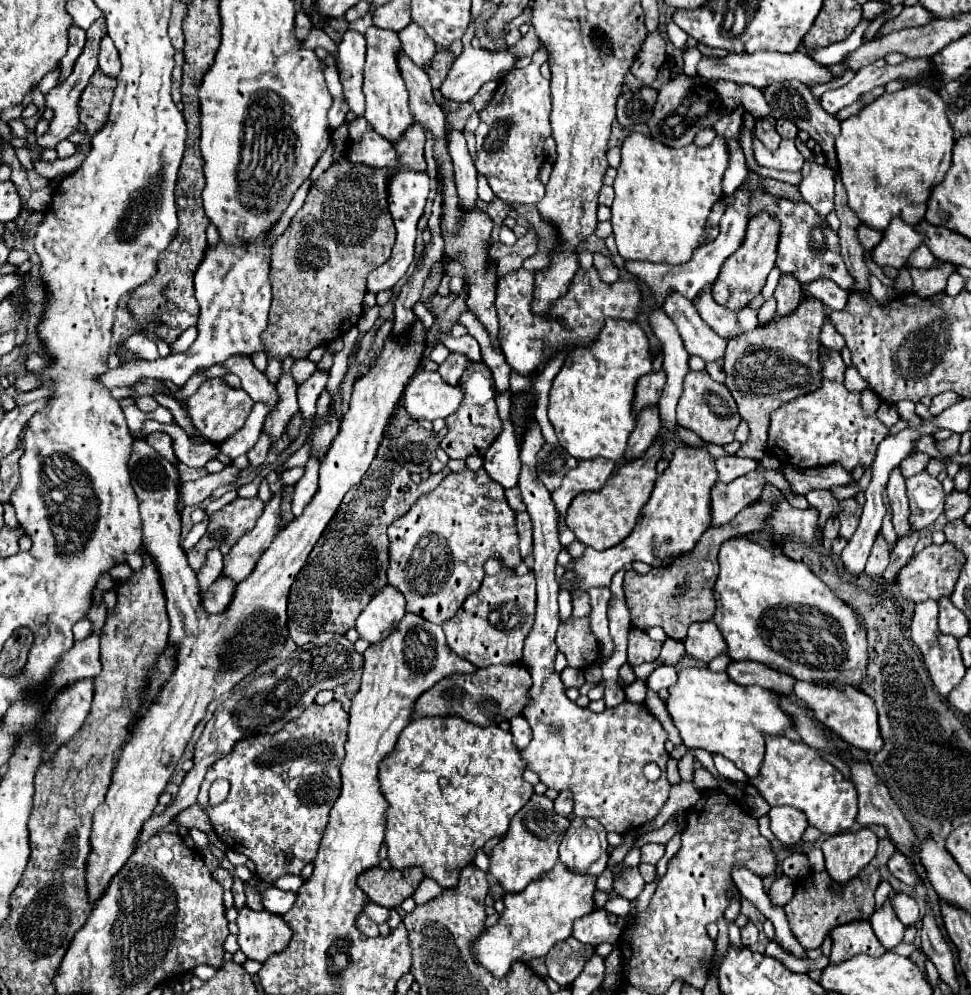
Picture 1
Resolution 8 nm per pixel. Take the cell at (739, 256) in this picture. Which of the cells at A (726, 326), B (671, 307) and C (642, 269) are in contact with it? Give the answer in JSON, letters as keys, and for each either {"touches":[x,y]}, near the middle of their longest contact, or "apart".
{"A":{"touches":[720,303]},"B":"apart","C":{"touches":[734,251]}}

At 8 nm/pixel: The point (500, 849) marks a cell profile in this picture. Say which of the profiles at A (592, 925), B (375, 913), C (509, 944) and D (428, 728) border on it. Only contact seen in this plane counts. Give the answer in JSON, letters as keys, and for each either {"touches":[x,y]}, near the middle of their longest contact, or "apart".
{"A":"apart","B":"apart","C":{"touches":[533,880]},"D":{"touches":[514,815]}}

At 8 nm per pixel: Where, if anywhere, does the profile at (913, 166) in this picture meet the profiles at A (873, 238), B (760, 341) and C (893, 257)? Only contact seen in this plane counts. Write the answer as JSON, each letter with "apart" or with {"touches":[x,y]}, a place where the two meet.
{"A":{"touches":[871,226]},"B":"apart","C":{"touches":[902,220]}}

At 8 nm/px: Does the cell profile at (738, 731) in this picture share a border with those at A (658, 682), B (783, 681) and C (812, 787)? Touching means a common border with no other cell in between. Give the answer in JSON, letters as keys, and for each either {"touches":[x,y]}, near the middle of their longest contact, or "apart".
{"A":{"touches":[675,682]},"B":{"touches":[748,685]},"C":{"touches":[764,754]}}

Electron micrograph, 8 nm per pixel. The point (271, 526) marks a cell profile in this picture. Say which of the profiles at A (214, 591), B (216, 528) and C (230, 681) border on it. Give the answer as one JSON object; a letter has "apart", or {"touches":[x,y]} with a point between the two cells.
{"A":{"touches":[230,577]},"B":{"touches":[252,529]},"C":{"touches":[260,556]}}

